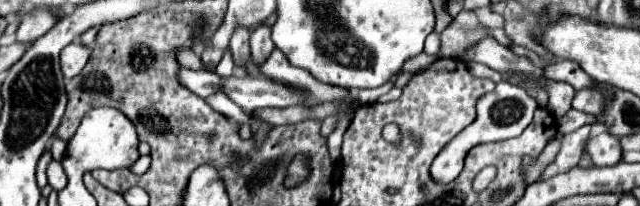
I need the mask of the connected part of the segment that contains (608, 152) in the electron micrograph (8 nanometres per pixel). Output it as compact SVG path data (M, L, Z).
M601 133L595 137L589 137L585 143L585 155L593 161L597 167L605 165L617 165L621 161L621 147L619 139L611 133Z

